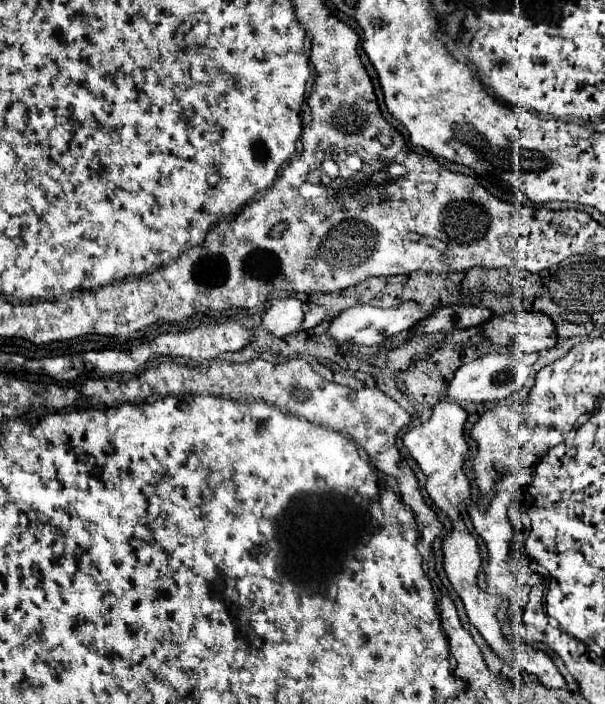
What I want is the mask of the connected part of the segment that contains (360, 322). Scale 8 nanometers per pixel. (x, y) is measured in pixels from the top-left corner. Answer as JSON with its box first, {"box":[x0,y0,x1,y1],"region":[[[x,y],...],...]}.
{"box":[327,301,427,347],"region":[[[407,301],[407,303],[403,303],[399,307],[391,307],[391,309],[379,309],[373,305],[353,305],[353,307],[341,311],[335,319],[331,319],[327,333],[339,343],[355,343],[355,345],[371,347],[371,345],[381,345],[391,335],[411,329],[425,317],[427,317],[427,313],[415,301]]]}

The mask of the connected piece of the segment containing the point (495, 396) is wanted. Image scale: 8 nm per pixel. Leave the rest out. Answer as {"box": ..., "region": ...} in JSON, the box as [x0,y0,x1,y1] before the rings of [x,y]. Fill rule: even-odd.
{"box":[447,353,537,403],"region":[[[491,353],[483,355],[471,363],[461,365],[453,379],[447,383],[447,399],[453,403],[461,401],[473,401],[473,403],[483,403],[483,401],[499,401],[509,397],[511,393],[517,393],[529,379],[531,367],[537,361],[537,353]]]}

